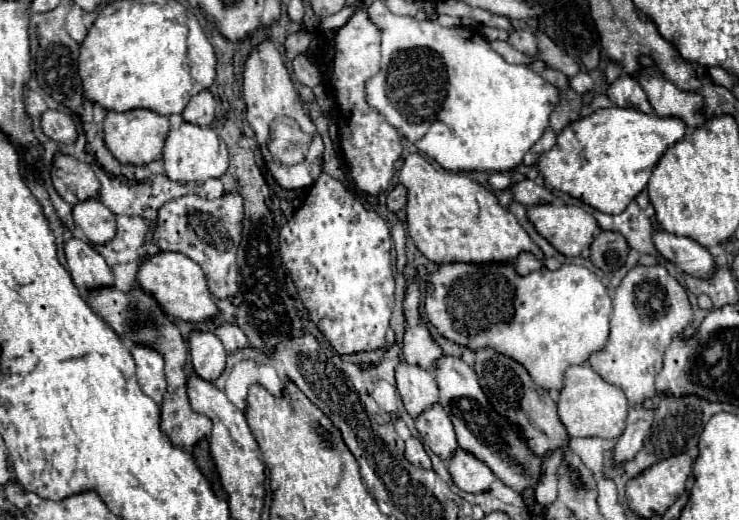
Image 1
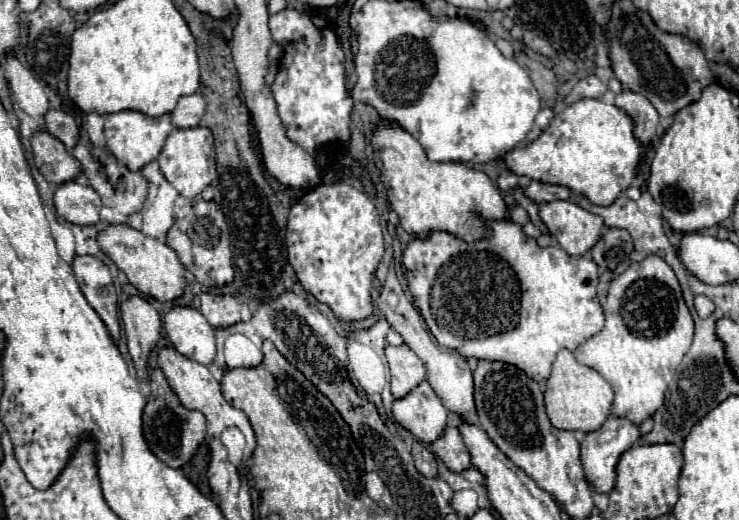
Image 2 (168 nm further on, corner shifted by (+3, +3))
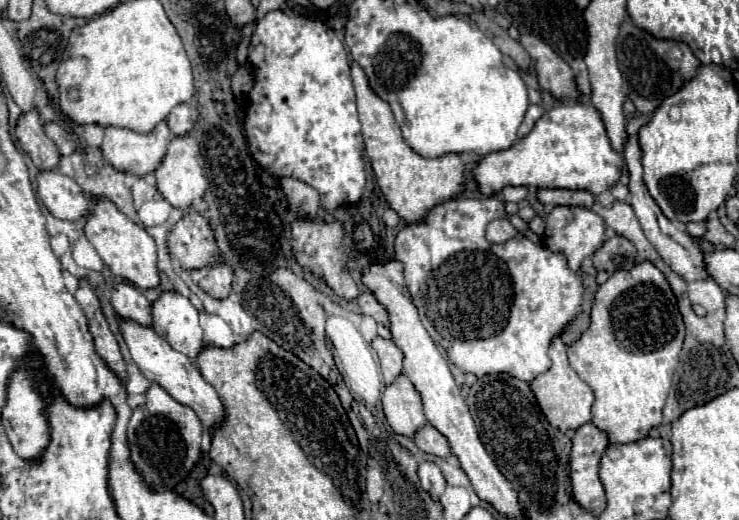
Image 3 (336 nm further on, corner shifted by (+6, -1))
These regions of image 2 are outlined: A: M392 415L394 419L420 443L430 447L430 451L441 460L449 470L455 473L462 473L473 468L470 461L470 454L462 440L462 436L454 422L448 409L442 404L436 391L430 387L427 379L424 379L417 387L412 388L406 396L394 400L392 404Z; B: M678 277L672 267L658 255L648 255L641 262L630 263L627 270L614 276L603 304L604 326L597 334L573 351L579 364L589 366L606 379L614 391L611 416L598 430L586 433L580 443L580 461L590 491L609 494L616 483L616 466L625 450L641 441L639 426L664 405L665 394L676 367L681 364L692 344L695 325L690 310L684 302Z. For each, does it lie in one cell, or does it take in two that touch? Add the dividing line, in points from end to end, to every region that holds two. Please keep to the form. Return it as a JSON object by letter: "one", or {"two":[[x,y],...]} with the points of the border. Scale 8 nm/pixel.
{"A":{"two":[[451,421],[441,433],[428,446]]},"B":{"two":[[611,415],[627,417],[638,426]]}}

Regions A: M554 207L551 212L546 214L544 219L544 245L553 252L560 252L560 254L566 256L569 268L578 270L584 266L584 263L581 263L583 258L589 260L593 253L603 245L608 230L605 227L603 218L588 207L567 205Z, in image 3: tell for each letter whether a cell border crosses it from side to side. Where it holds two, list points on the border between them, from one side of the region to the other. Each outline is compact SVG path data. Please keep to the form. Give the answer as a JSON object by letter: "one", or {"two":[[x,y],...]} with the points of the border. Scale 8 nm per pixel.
{"A":"one"}

